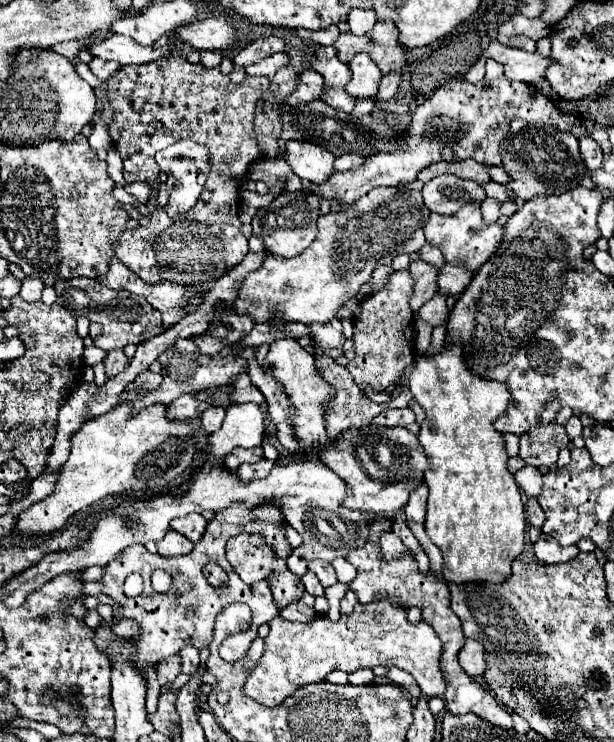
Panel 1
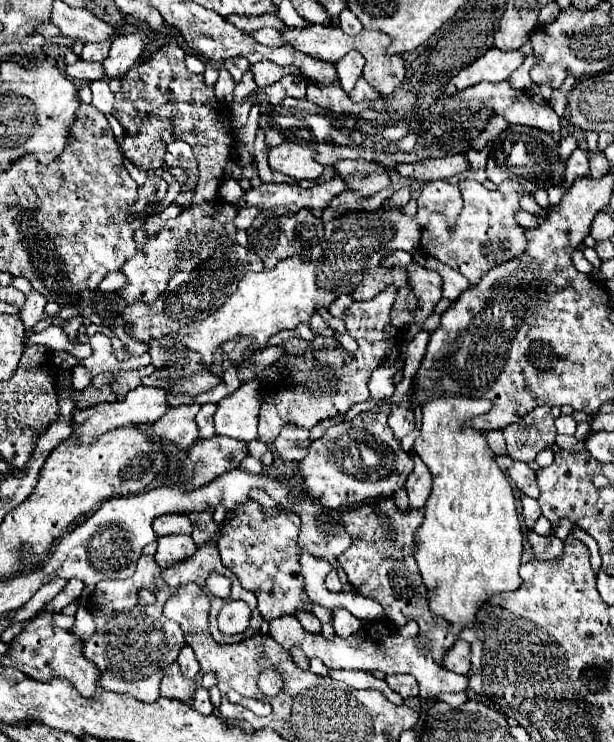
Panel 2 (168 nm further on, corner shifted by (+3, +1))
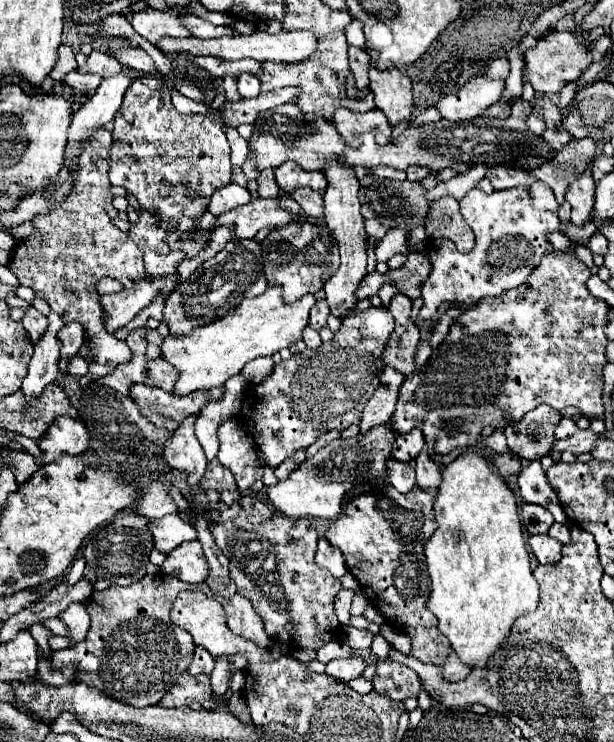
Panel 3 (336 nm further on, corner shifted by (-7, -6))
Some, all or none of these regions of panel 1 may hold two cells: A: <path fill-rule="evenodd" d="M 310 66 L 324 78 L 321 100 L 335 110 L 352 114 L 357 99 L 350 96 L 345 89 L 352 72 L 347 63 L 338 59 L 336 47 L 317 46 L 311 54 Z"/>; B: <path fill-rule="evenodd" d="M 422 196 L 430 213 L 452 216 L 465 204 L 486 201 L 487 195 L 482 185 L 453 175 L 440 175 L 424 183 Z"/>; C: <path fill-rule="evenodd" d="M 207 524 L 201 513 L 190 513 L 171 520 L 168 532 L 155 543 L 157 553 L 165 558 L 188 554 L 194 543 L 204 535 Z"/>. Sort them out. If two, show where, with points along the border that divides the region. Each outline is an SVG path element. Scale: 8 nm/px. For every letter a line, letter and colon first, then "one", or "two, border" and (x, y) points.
A: one
B: one
C: two, border (169, 529), (175, 529), (193, 543)

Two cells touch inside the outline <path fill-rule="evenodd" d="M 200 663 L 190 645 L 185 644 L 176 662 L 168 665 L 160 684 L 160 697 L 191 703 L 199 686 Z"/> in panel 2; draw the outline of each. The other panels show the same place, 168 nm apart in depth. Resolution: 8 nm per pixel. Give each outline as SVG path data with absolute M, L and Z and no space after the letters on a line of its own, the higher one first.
M185 644L177 657L176 663L180 665L182 675L188 679L199 679L200 663L190 645Z
M174 662L165 668L165 672L160 684L160 697L176 699L185 704L191 703L193 694L198 689L198 679L188 679L181 672L180 665Z

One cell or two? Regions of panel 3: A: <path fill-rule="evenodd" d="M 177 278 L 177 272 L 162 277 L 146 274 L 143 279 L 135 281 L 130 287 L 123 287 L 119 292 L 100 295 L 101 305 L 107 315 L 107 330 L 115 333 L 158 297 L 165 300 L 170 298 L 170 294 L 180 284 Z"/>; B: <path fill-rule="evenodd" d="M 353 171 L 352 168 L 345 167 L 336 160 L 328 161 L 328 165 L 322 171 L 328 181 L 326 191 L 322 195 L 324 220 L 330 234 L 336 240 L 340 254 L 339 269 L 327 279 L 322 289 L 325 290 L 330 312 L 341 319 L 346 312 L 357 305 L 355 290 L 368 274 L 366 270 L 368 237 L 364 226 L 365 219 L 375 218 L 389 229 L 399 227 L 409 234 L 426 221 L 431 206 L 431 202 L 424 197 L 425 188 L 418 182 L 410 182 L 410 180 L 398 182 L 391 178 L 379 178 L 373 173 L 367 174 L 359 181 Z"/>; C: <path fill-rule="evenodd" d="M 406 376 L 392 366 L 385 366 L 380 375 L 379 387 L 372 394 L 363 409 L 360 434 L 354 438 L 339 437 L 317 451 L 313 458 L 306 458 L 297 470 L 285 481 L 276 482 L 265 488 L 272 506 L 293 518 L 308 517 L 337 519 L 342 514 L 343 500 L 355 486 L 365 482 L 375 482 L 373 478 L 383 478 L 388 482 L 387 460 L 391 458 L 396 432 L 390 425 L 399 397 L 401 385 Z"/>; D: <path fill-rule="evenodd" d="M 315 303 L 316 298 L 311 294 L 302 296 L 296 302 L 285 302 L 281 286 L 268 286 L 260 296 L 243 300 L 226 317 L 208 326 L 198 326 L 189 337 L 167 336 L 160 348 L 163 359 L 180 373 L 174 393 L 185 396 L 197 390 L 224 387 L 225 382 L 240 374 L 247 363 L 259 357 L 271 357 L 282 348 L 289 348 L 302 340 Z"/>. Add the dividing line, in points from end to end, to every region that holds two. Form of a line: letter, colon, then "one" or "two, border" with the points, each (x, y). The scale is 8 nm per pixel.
A: one
B: two, border (360, 181), (357, 196), (360, 213), (365, 218)
C: two, border (389, 423), (384, 422), (373, 425), (367, 431), (361, 433)
D: one

